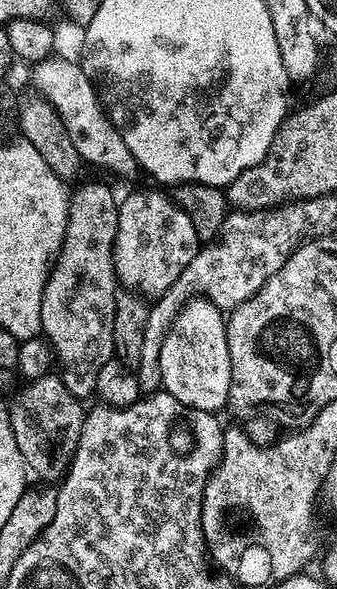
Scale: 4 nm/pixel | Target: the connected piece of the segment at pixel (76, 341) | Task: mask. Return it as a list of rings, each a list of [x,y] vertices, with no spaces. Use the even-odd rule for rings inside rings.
[[[88,182],[76,189],[70,194],[69,212],[66,217],[65,236],[62,240],[61,248],[58,250],[58,255],[55,258],[54,264],[51,266],[48,280],[45,282],[44,292],[41,294],[41,331],[45,336],[48,344],[51,347],[55,359],[60,362],[60,377],[65,387],[79,400],[86,399],[91,396],[97,389],[99,372],[104,368],[104,364],[112,358],[114,353],[114,324],[115,324],[115,292],[118,289],[117,274],[114,266],[114,244],[116,236],[116,228],[119,226],[118,216],[118,198],[104,184],[98,182]]]

